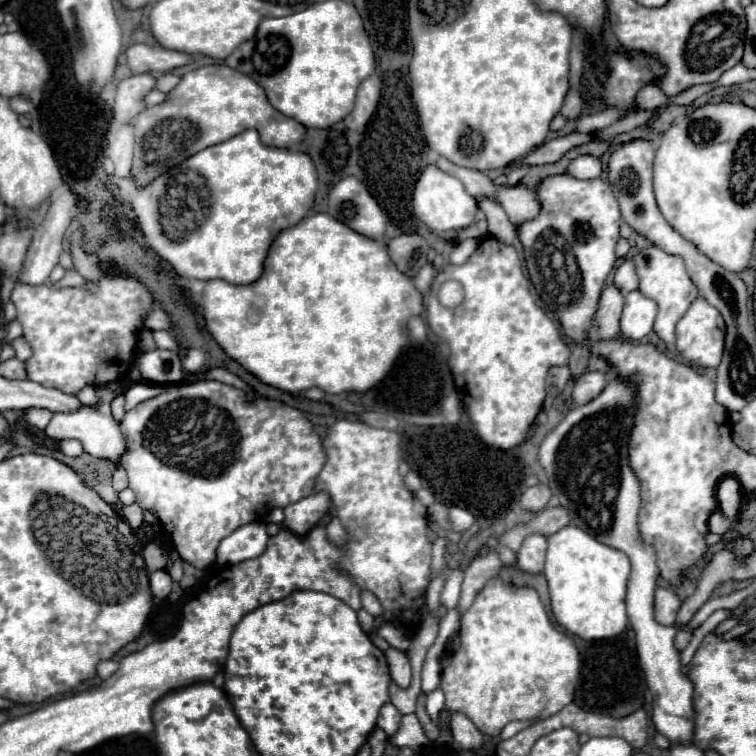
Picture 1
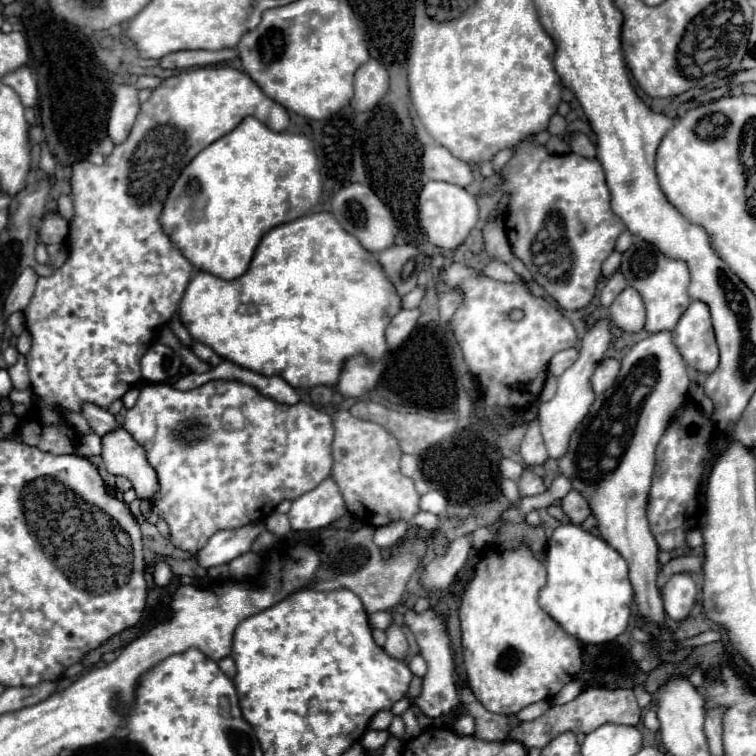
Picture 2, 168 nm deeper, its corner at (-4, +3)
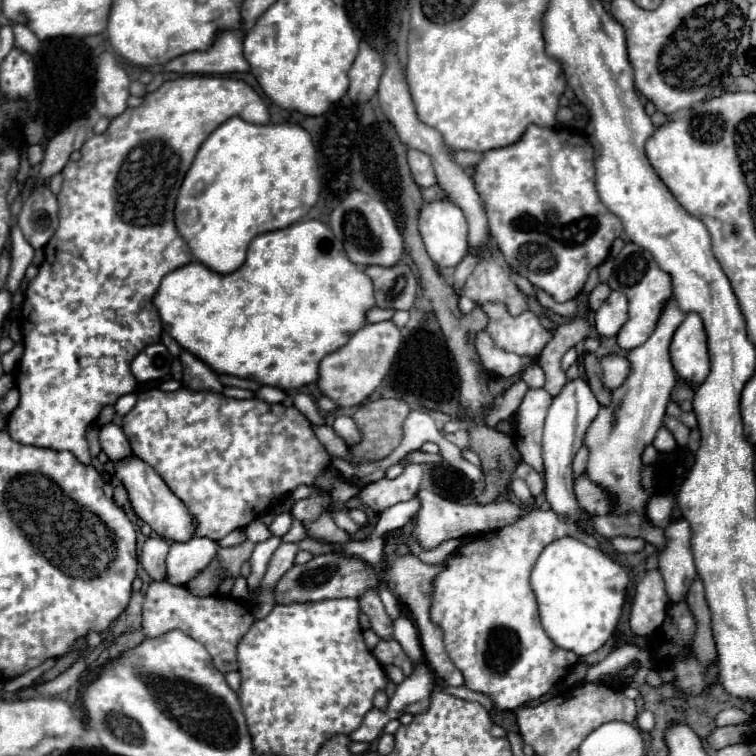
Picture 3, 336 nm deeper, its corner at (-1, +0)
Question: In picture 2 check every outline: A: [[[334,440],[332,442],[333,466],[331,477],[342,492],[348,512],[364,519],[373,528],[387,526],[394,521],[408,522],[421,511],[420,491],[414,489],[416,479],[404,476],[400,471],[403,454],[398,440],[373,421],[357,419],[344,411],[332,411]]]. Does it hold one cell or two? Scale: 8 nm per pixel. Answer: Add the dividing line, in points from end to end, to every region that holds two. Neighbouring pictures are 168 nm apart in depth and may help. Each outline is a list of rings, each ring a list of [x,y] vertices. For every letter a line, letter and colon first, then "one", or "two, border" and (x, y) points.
A: one

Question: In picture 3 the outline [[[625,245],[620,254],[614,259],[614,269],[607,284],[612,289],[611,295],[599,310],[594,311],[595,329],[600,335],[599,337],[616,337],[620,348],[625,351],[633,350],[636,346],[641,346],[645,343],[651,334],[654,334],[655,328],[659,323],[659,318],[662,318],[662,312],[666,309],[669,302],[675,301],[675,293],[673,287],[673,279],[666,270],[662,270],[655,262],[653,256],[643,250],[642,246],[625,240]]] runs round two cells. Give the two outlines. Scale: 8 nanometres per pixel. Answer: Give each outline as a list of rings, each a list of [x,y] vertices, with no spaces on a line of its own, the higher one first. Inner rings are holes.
[[[625,240],[620,254],[614,259],[614,269],[607,284],[612,291],[620,291],[629,301],[629,320],[617,333],[617,343],[625,351],[633,350],[645,343],[662,318],[662,312],[669,302],[675,301],[673,279],[666,270],[662,270],[653,256],[642,246]]]
[[[612,291],[601,308],[594,311],[594,325],[599,337],[617,337],[629,320],[628,309],[628,298],[620,291]]]

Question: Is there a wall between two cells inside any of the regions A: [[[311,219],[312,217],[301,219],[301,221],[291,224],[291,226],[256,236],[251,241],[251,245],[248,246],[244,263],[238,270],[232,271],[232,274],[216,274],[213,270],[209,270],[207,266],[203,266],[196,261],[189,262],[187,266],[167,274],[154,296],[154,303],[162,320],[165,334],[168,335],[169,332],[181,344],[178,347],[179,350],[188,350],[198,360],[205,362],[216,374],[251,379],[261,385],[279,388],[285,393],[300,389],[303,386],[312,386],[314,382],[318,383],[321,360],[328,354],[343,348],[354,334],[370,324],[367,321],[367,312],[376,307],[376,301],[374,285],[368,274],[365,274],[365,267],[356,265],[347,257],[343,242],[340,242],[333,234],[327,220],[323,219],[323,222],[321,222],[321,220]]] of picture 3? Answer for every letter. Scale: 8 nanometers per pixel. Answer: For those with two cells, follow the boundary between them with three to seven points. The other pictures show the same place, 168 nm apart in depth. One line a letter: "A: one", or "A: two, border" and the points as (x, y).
A: one

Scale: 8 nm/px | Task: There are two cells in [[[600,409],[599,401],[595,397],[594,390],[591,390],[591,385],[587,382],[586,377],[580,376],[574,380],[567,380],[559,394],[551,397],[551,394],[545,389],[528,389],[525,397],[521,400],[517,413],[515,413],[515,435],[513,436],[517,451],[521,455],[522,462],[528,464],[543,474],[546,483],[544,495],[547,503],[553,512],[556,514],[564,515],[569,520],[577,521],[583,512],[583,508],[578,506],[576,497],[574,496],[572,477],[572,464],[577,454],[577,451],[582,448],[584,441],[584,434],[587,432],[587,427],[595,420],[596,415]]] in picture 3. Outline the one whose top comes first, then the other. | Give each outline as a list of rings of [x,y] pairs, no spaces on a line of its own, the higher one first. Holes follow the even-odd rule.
[[[586,377],[567,380],[559,394],[553,397],[544,423],[542,434],[542,457],[544,462],[544,495],[553,512],[577,521],[583,512],[574,496],[572,464],[577,451],[582,448],[587,427],[595,420],[600,409],[599,401]]]
[[[528,389],[515,413],[515,435],[513,436],[522,462],[544,473],[542,457],[542,434],[545,418],[553,397],[545,389]]]

